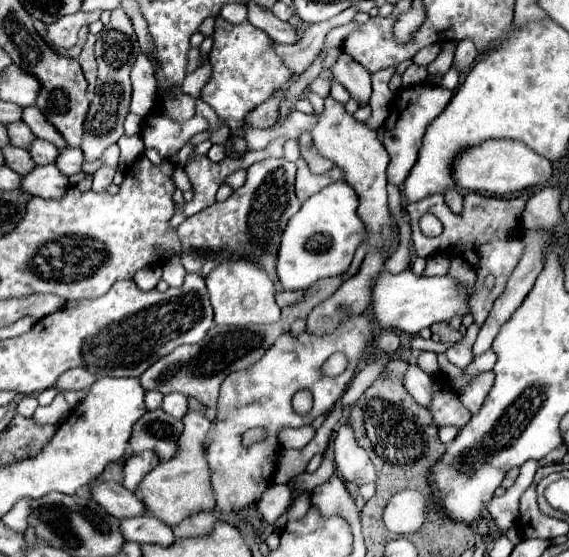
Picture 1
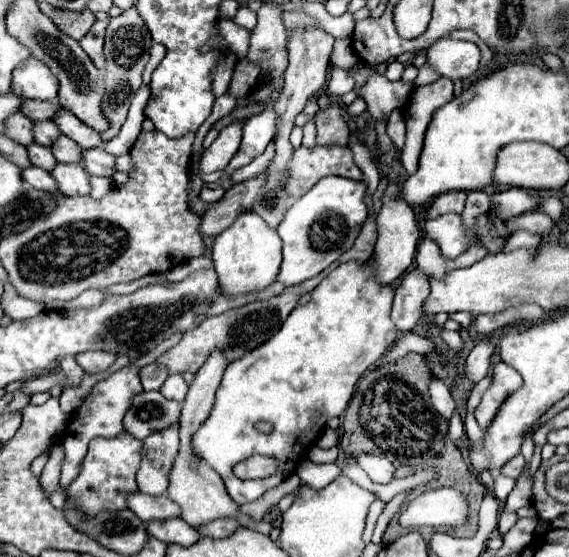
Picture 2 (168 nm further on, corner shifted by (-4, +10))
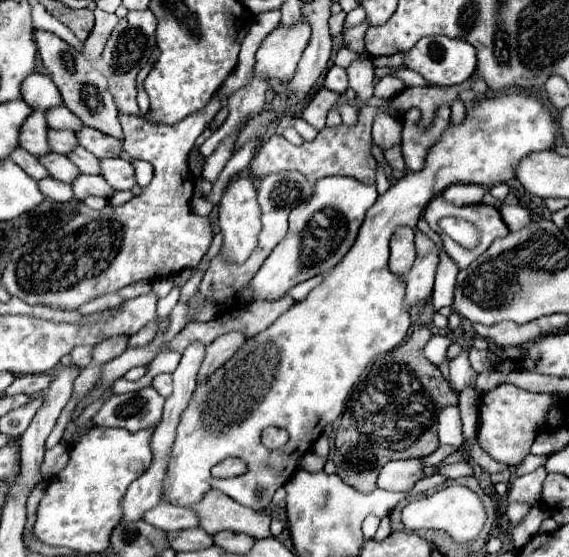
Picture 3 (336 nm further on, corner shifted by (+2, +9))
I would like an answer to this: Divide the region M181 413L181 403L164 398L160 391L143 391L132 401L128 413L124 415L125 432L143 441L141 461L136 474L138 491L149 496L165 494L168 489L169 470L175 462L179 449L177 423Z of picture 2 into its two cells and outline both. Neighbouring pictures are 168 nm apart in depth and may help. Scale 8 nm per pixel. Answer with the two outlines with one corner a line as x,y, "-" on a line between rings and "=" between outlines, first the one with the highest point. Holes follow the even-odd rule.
143,391
133,399
123,426
133,438
144,441
152,432
177,425
180,413
181,403
164,398
160,391
=
178,426
155,431
143,441
141,461
136,474
138,491
149,496
165,494
169,470
179,449

